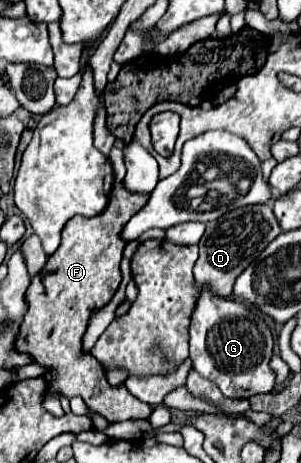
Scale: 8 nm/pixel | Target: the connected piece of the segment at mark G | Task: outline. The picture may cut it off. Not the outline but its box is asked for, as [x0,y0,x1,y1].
[190,292,274,398]

